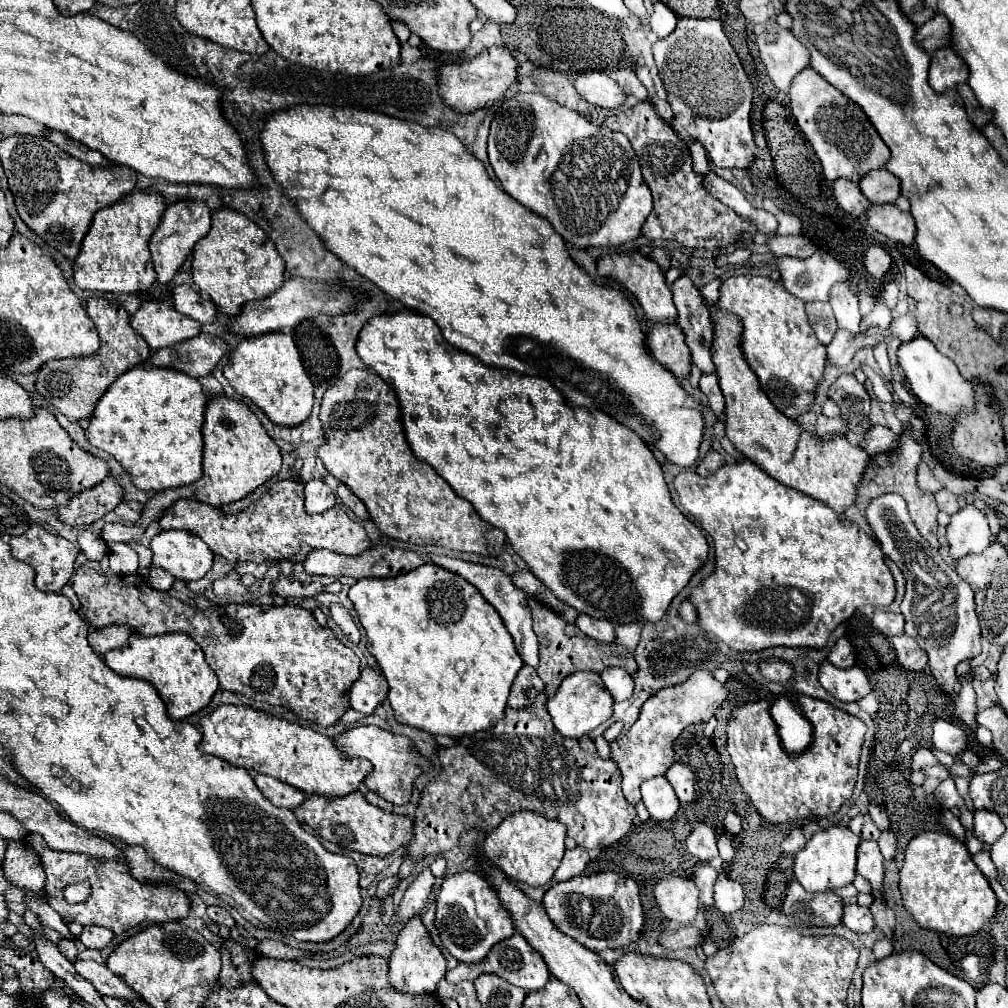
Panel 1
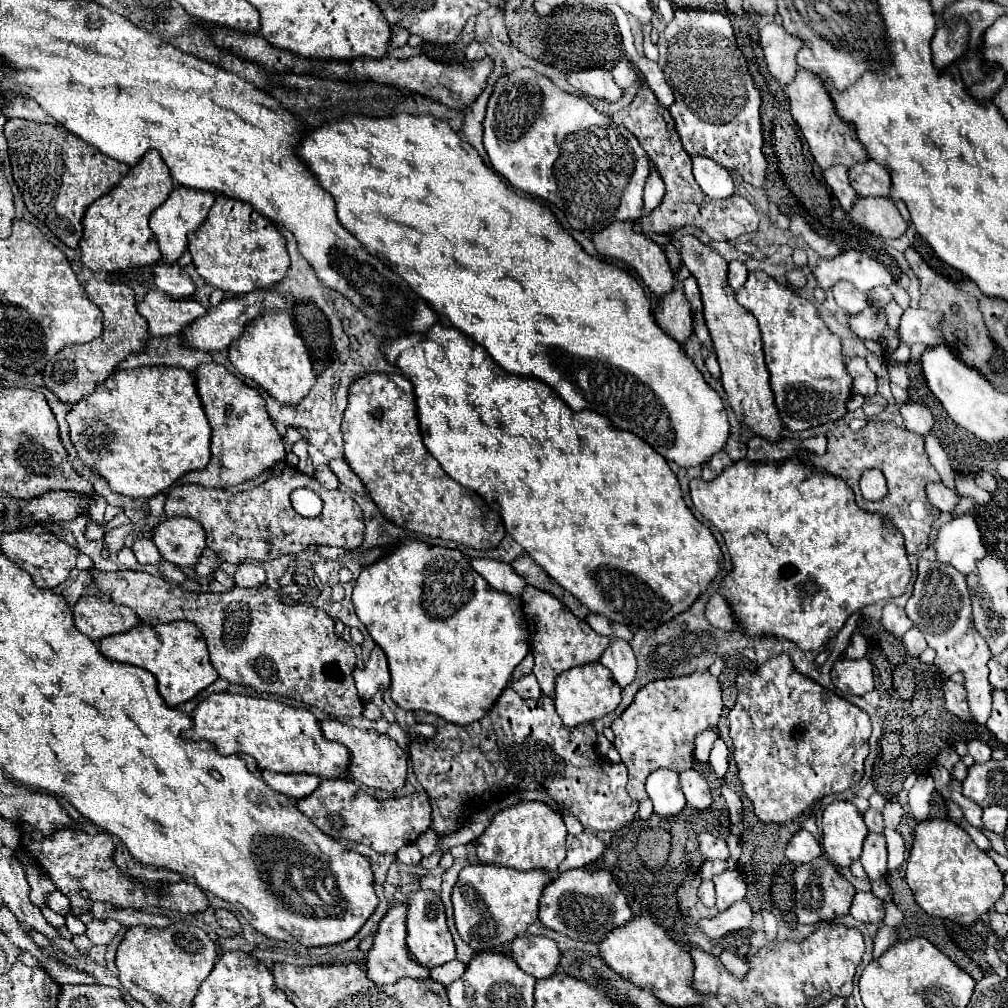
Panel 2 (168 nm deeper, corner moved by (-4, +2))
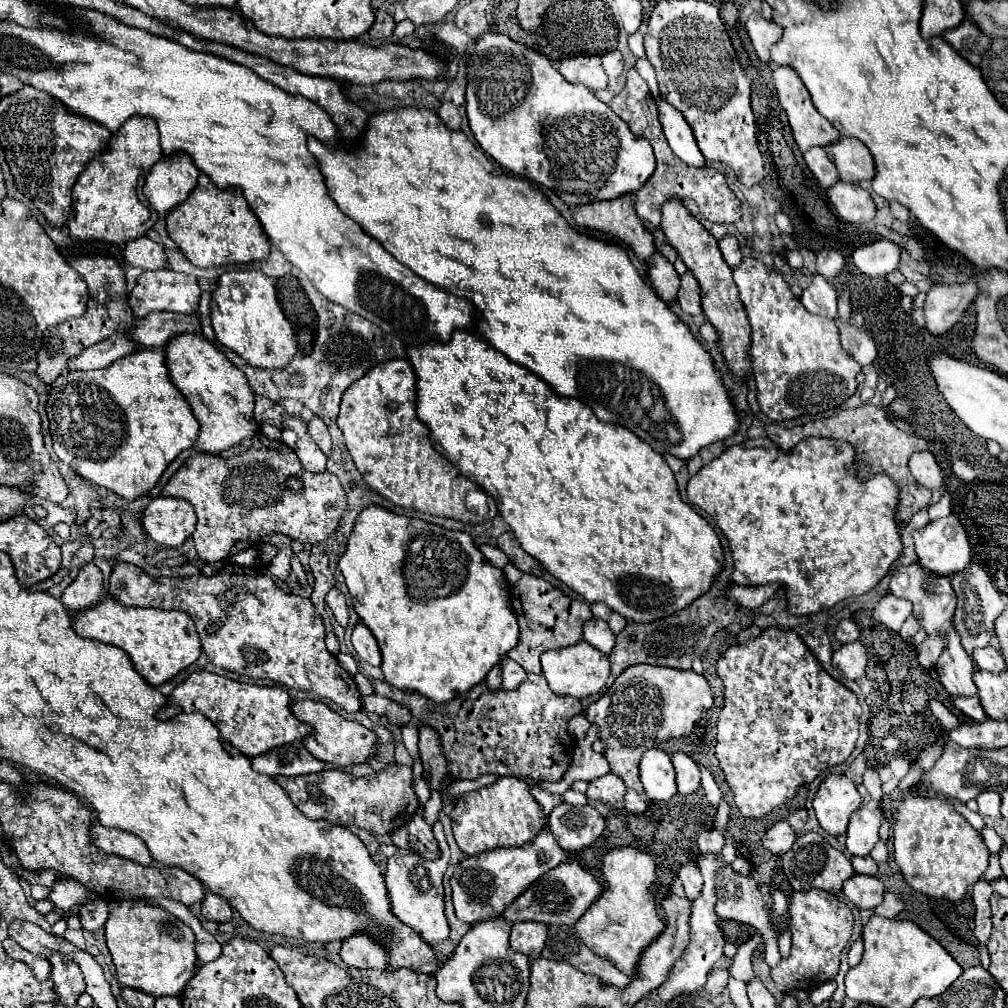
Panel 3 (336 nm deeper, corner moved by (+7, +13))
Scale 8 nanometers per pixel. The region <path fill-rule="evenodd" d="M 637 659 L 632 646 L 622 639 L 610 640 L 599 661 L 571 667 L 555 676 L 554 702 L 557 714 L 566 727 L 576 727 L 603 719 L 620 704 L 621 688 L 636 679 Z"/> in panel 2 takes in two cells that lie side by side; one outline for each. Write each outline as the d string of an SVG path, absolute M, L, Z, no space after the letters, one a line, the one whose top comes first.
M610 640L610 645L603 655L600 655L599 663L608 667L613 679L621 688L630 685L636 679L637 659L627 641Z
M595 661L586 665L571 667L555 676L554 702L557 714L566 727L576 727L594 720L603 719L615 711L621 700L621 687L613 679L608 667Z

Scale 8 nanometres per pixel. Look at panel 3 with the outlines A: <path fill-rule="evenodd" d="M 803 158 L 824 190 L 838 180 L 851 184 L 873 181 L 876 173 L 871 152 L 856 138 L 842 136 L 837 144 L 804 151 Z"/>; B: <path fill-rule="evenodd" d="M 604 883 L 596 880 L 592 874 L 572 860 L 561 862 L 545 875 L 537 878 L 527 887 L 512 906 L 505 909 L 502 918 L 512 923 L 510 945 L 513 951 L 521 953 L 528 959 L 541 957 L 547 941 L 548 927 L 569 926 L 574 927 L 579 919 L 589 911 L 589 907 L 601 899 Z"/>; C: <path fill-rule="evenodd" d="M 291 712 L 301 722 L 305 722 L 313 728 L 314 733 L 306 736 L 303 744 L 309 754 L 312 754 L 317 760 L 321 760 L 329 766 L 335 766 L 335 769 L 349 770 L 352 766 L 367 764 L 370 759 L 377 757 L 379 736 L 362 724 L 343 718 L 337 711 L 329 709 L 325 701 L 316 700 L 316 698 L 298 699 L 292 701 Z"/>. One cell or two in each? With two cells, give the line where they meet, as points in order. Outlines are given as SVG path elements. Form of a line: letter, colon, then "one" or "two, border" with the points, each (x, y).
A: two, border (825, 147), (826, 154), (836, 167), (836, 172), (840, 179)
B: two, border (512, 923), (524, 920), (540, 921), (547, 927)
C: one

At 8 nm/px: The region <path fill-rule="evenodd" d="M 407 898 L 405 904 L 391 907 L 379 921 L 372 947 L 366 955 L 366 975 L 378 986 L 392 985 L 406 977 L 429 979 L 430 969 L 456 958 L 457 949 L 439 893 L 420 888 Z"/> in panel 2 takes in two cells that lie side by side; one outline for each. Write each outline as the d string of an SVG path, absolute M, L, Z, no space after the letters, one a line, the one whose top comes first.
M420 888L418 891L410 893L407 898L405 903L405 907L407 907L406 944L409 954L413 956L415 962L430 970L455 959L457 949L450 928L448 928L444 903L439 893L429 890L424 891Z
M405 904L391 907L386 912L385 917L379 921L376 935L372 941L372 947L367 952L365 959L365 970L368 979L378 986L386 986L397 983L399 979L429 979L430 971L426 967L421 967L418 962L415 962L413 956L409 954L409 949L406 944L406 910Z

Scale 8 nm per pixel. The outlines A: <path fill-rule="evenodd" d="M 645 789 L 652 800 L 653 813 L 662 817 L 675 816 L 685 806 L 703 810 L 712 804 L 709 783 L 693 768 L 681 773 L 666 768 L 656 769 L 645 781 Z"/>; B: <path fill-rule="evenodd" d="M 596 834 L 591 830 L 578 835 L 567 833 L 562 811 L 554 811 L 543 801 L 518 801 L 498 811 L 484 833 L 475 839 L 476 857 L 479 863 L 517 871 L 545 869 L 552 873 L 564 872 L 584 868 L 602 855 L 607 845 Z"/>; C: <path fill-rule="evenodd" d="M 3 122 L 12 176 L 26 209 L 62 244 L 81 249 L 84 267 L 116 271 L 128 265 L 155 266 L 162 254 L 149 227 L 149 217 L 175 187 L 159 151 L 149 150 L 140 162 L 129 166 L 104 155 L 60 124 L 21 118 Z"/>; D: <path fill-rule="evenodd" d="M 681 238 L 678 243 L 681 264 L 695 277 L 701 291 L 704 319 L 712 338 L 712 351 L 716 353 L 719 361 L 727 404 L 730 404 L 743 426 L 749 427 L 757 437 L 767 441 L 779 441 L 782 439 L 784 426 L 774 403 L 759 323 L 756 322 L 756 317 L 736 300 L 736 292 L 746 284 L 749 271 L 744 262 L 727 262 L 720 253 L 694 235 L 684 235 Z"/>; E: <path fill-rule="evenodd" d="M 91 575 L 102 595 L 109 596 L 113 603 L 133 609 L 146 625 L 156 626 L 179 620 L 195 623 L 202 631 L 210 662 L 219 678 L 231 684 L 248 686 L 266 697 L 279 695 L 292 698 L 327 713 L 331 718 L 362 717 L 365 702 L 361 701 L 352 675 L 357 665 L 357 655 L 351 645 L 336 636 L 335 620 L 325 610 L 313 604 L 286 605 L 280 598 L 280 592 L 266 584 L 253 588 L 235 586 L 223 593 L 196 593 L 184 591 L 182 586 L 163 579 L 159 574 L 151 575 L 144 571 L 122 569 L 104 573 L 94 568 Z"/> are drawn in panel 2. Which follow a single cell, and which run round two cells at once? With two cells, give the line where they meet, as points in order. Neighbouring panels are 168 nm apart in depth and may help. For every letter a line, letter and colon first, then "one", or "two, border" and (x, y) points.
A: two, border (679, 773), (680, 790), (687, 805)
B: two, border (568, 833), (564, 844), (565, 857), (559, 863), (558, 870)
C: two, border (130, 166), (110, 190), (86, 208), (81, 219), (79, 247)
D: two, border (728, 262), (727, 283), (735, 292)
E: one

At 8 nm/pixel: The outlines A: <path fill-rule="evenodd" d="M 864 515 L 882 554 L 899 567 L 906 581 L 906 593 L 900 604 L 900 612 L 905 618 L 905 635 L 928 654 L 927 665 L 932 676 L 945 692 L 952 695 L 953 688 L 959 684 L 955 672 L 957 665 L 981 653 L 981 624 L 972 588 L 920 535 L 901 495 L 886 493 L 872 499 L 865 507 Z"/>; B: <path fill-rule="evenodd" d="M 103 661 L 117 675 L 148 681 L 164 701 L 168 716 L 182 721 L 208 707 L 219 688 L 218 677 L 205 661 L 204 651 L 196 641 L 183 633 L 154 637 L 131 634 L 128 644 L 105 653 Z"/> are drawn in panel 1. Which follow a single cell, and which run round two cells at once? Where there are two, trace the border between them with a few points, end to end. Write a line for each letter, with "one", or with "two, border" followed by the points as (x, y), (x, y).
A: one
B: one

